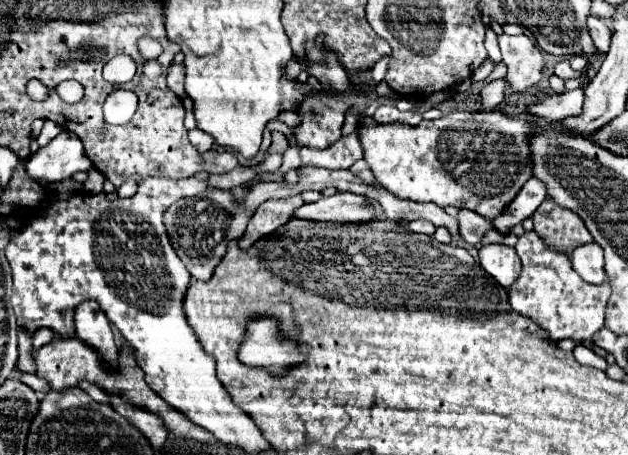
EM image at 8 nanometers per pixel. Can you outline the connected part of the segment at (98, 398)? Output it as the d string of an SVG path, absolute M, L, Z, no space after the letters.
M83 381L78 385L79 388L87 392L90 397L96 402L106 402L109 404L110 394L95 384L90 384L88 381Z

